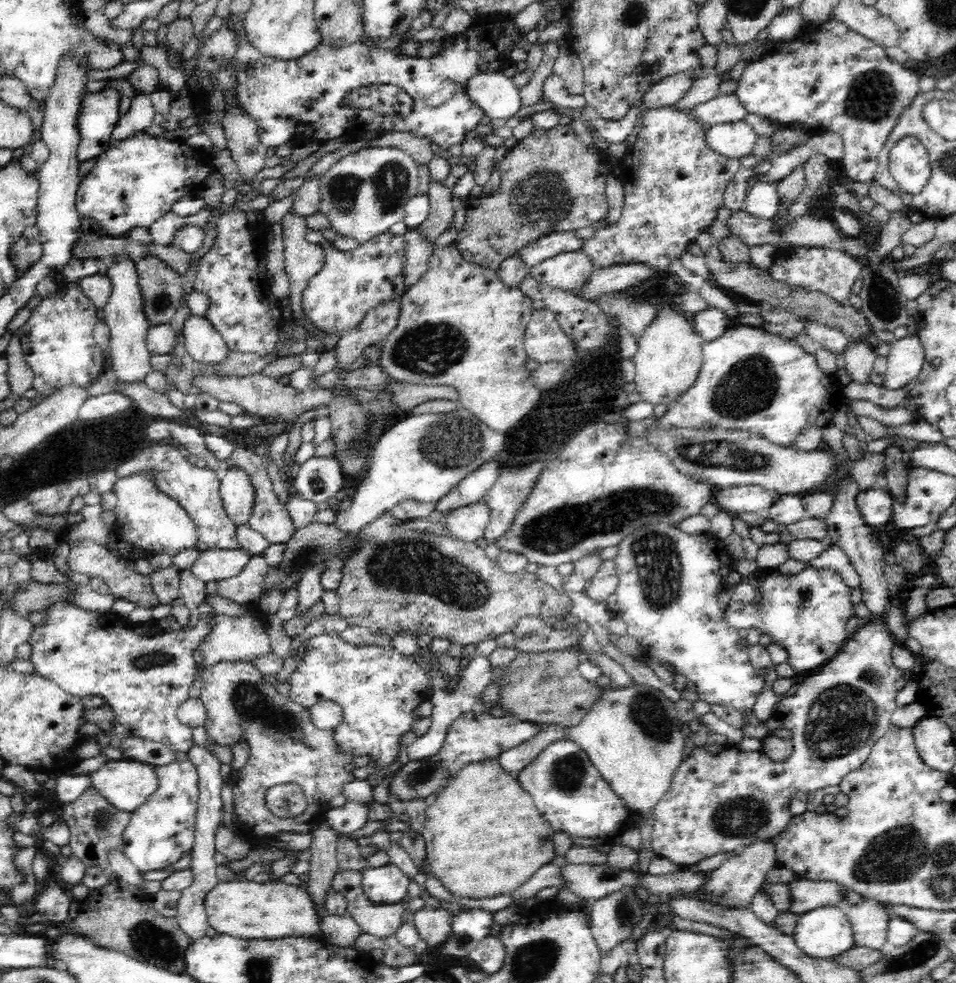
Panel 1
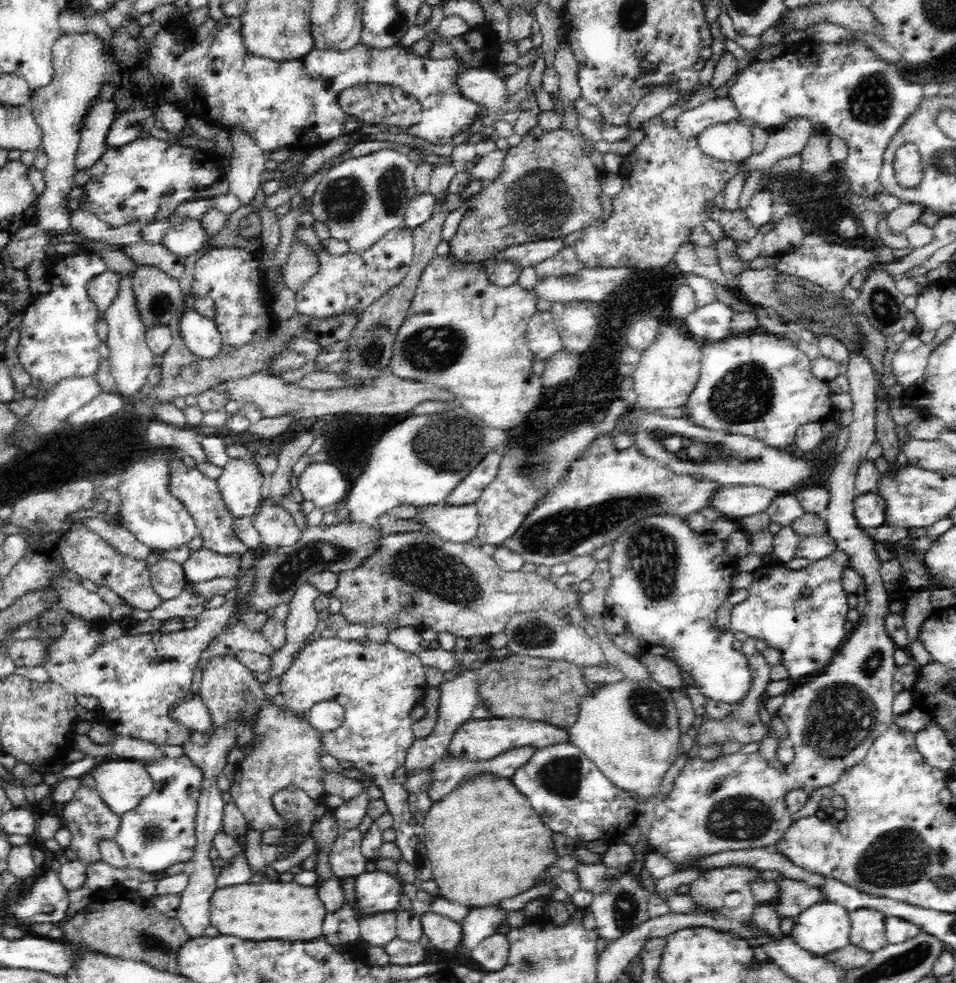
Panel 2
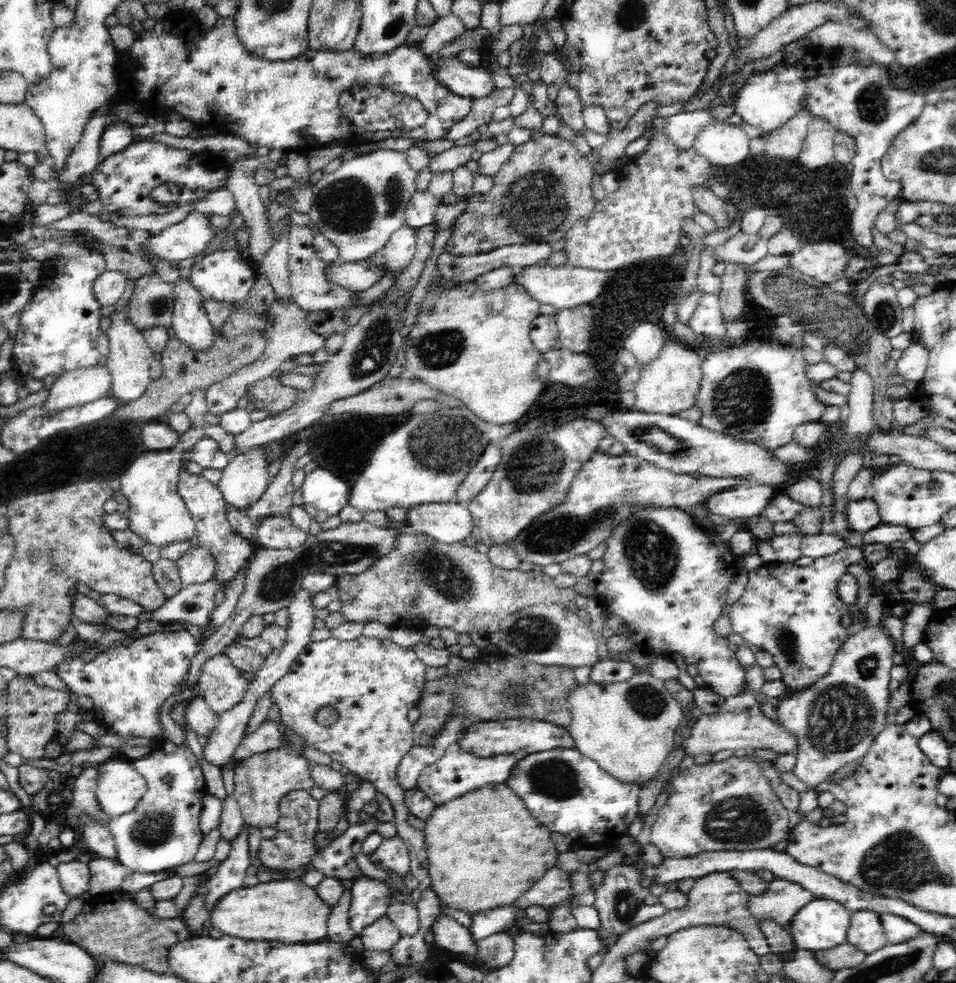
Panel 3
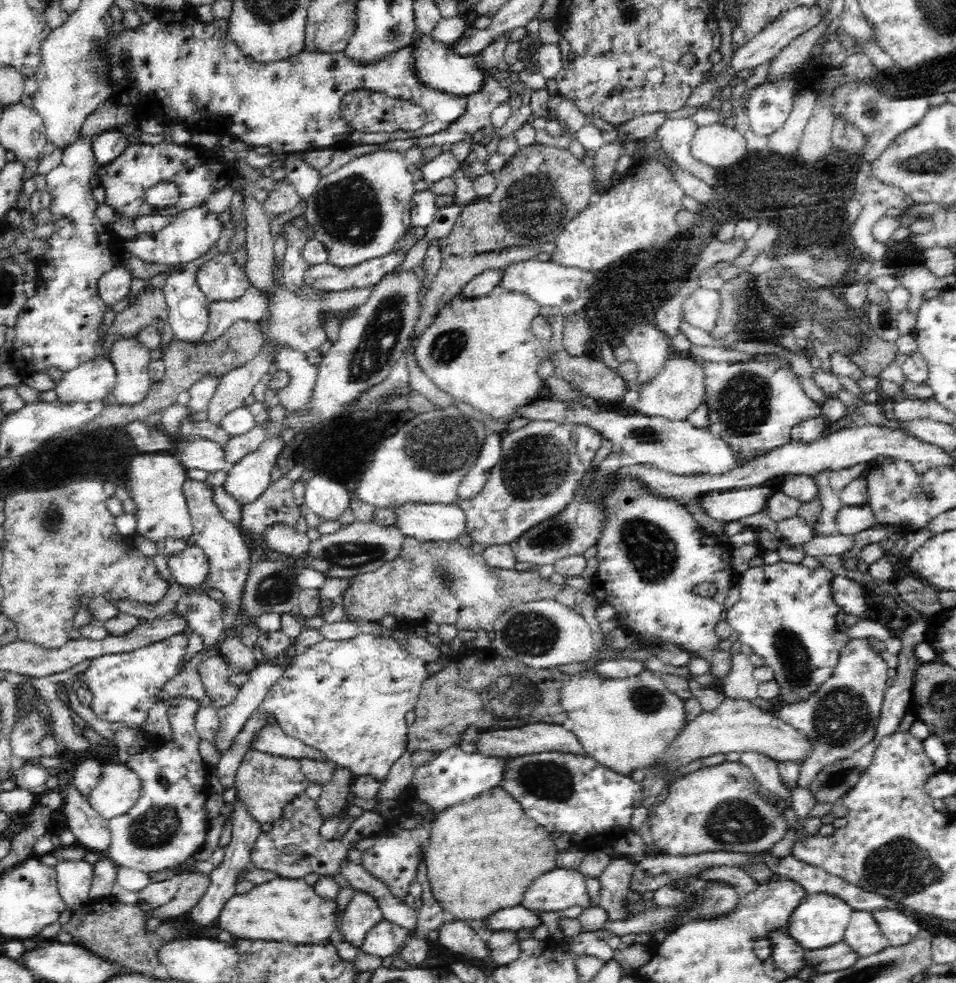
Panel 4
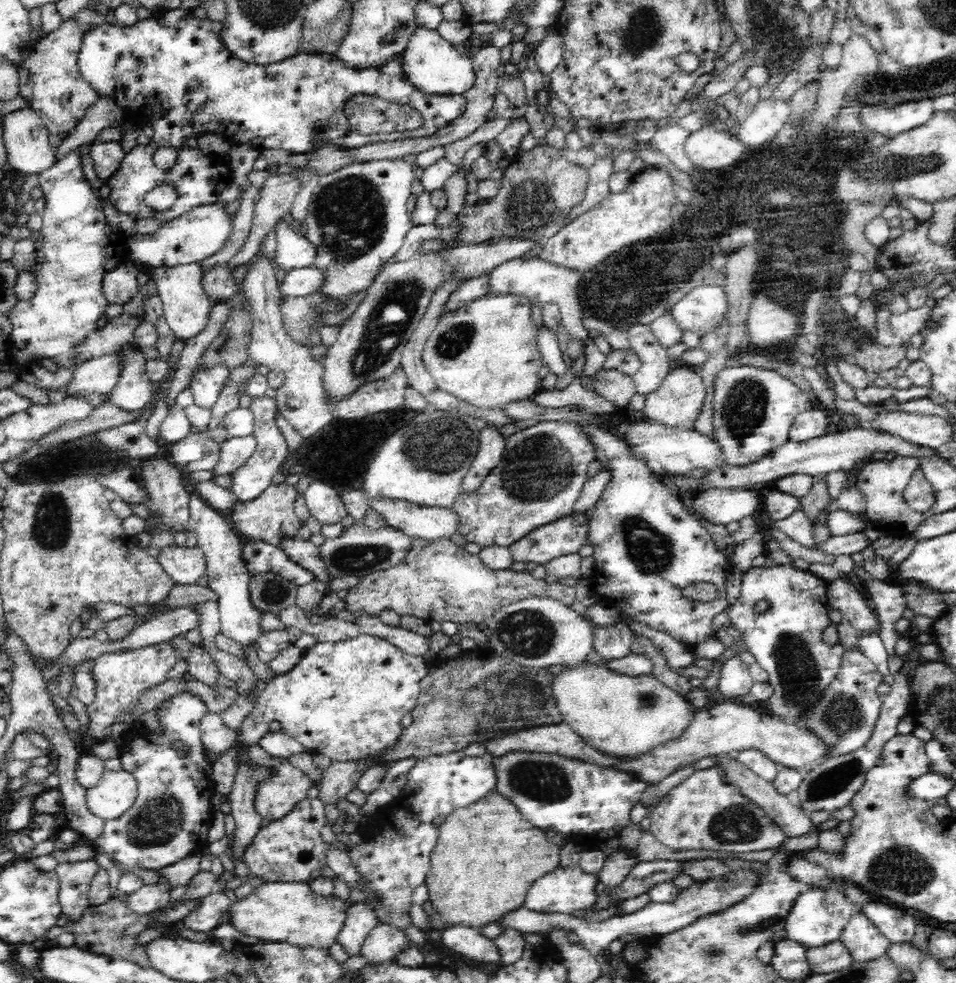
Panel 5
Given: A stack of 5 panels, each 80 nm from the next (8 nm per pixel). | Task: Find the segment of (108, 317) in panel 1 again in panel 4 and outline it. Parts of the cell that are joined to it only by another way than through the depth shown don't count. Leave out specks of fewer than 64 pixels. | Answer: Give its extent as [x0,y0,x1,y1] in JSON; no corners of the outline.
[108,337,153,406]

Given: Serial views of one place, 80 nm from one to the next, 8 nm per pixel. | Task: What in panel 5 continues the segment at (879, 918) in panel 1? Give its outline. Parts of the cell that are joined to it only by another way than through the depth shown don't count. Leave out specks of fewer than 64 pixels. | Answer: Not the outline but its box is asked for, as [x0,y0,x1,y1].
[839,913,891,962]

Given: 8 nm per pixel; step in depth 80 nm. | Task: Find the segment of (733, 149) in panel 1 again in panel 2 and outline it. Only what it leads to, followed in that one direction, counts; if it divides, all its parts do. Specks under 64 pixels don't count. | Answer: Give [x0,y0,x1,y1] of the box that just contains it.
[697,121,752,163]

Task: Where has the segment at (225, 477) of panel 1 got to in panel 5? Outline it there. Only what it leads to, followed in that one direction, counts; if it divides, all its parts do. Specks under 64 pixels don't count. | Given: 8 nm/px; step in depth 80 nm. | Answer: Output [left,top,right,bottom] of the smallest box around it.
[230,392,289,502]

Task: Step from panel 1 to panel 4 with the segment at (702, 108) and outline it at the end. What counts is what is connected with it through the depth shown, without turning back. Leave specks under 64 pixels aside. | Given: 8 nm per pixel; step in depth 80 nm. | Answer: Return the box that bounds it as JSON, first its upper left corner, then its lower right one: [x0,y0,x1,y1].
[657,117,718,189]

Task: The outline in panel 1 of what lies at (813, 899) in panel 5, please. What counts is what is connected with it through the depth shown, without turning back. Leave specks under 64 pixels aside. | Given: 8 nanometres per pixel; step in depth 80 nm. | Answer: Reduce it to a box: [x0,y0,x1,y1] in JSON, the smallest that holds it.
[795,906,855,960]

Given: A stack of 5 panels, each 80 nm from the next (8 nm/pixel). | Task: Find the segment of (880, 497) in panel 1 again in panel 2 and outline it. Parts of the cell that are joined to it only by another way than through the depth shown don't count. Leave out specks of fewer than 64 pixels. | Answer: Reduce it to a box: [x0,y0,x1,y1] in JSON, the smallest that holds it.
[853,491,886,532]

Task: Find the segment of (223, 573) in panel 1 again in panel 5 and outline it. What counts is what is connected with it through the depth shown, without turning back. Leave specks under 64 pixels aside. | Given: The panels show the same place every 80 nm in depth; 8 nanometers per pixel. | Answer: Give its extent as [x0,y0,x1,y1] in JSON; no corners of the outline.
[158,546,207,585]

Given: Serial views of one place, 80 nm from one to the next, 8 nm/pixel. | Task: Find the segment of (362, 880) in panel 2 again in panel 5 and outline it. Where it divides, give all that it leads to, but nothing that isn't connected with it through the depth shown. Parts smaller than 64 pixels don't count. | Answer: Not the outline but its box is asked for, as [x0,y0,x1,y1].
[337,901,378,957]

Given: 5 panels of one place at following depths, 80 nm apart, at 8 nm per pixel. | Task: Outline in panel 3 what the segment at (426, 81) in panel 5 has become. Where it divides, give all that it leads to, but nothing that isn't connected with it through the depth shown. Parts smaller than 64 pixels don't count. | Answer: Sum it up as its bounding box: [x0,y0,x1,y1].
[429,53,497,99]

